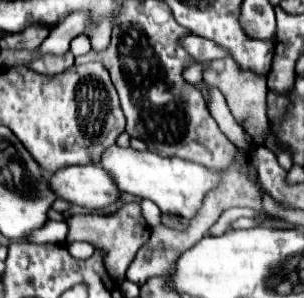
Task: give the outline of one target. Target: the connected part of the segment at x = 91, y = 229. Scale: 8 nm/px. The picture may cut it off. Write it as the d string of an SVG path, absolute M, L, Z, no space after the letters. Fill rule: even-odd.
M131 202L127 206L123 206L119 212L109 214L109 216L101 216L101 214L87 214L87 216L71 216L67 220L69 224L69 234L67 234L67 242L89 242L93 244L97 250L105 252L105 268L109 272L109 276L115 282L123 280L125 270L129 268L129 264L133 262L137 250L147 244L149 240L149 226L141 214L141 206L137 202Z

